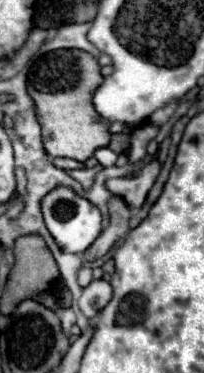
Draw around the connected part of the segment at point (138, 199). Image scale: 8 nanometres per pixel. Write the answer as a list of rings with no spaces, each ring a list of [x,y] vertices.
[[[151,160],[133,178],[109,178],[109,180],[105,180],[105,186],[113,194],[121,194],[121,198],[125,198],[133,208],[139,208],[143,204],[147,192],[151,190],[151,186],[159,174],[159,168],[161,168],[161,164],[157,160]]]

